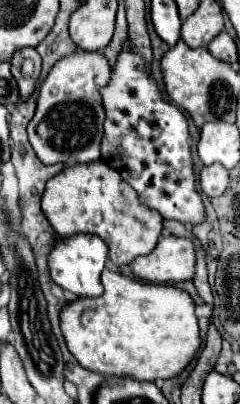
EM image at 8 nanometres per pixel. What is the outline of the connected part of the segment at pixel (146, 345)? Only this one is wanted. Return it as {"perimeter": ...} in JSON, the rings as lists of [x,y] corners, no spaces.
{"perimeter":[[[116,269],[102,271],[104,293],[96,299],[78,299],[72,301],[62,313],[62,333],[66,337],[70,353],[78,359],[84,369],[90,369],[100,375],[114,377],[130,377],[136,381],[156,381],[156,379],[172,379],[178,377],[194,359],[196,351],[202,345],[198,319],[196,319],[196,303],[194,299],[174,285],[156,285],[132,277],[120,275]]]}

